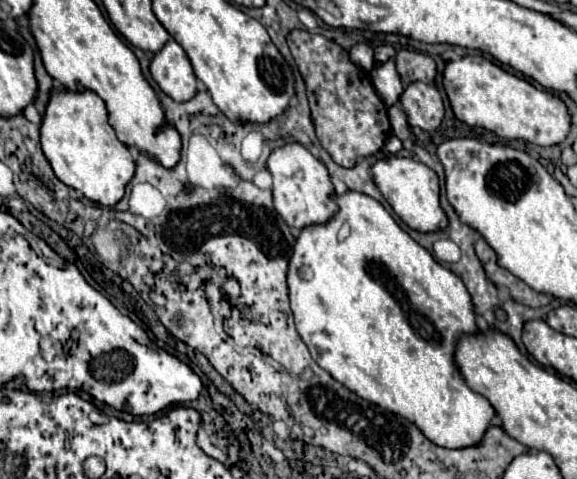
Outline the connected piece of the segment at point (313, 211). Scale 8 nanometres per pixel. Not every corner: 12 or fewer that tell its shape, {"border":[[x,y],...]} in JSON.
{"border":[[289,142],[271,150],[273,206],[289,226],[335,216],[327,168]]}

